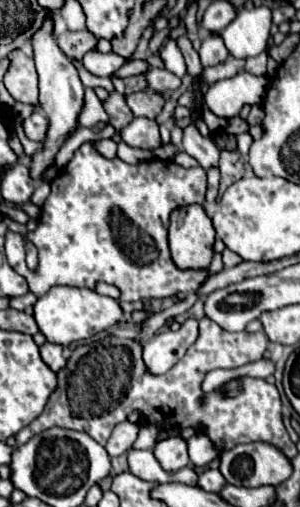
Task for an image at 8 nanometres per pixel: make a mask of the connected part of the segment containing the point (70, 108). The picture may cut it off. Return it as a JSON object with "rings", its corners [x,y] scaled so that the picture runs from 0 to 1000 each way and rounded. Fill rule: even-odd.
{"rings":[[[150,34],[130,61],[110,65],[103,85],[110,85],[110,101],[117,101],[117,132],[130,144],[130,211],[163,231],[163,258],[143,278],[150,294],[117,302],[110,321],[103,321],[103,349],[130,353],[143,345],[143,337],[183,318],[183,302],[197,298],[197,290],[230,274],[230,266],[243,266],[243,258],[257,250],[257,227],[277,211],[283,172],[257,148],[257,136],[243,132],[243,124],[223,116],[223,108],[190,89],[183,34]]]}

